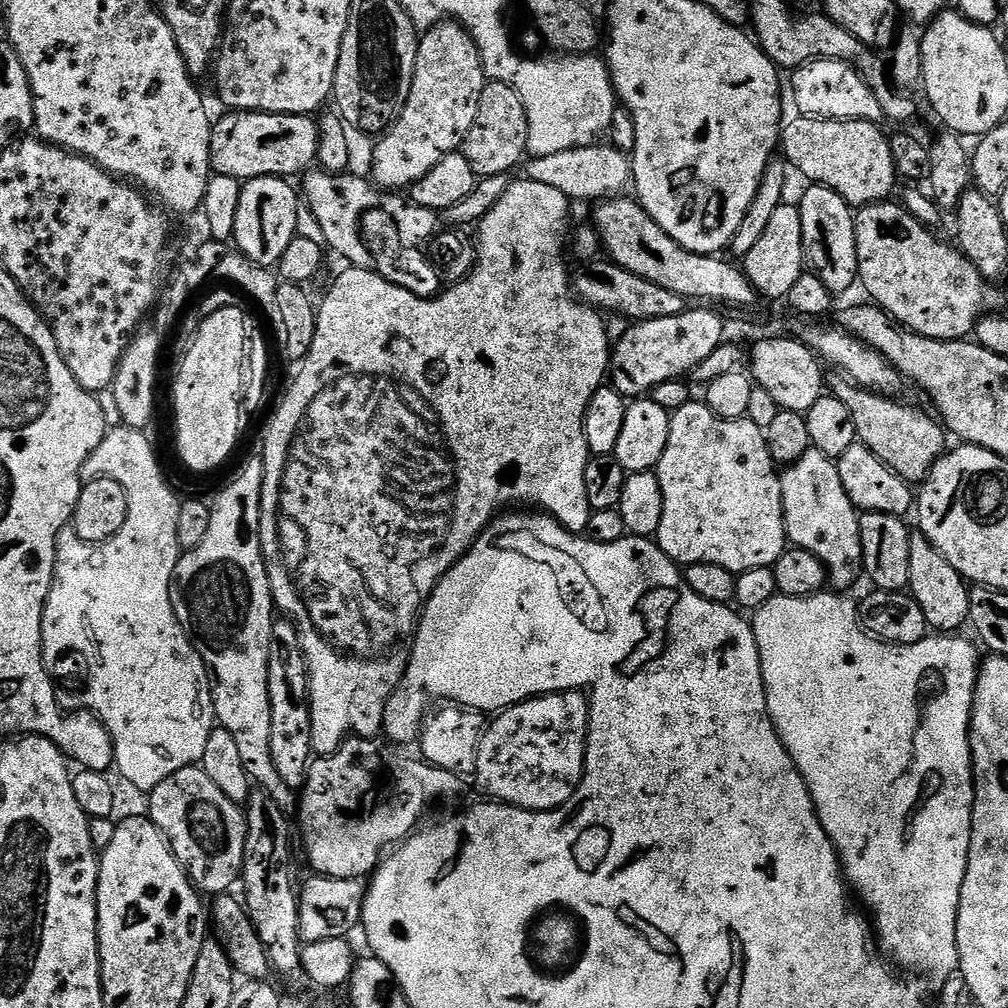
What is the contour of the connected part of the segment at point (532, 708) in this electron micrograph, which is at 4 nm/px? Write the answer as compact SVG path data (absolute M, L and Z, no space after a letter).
M580 690L533 697L501 711L487 725L476 751L473 781L489 799L549 812L573 796L584 774L589 740L589 699Z

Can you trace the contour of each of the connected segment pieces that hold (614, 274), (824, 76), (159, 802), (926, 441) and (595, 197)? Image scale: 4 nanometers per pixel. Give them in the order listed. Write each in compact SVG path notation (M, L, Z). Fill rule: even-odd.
M598 258L585 264L588 265L580 267L577 272L575 269L570 284L573 293L589 307L595 308L596 306L620 312L630 317L630 320L634 322L676 317L687 311L688 302L683 296L665 290L657 283L650 282L632 271L619 267L612 261Z
M818 59L793 69L792 96L799 115L821 120L868 120L879 123L883 119L878 98L869 88L855 65L844 60Z
M203 767L183 768L178 774L170 774L166 782L158 782L147 800L147 815L164 831L164 837L183 864L188 879L201 893L227 893L231 889L228 887L241 879L248 833L245 809L230 802L230 798L218 790Z
M842 376L835 378L830 384L831 393L850 410L859 443L878 454L878 458L882 458L882 462L886 462L886 466L890 466L890 470L898 473L907 484L916 486L924 481L946 451L946 432L941 423L908 404L903 405L899 399L867 391Z
M597 142L574 150L562 150L562 154L532 156L523 165L522 172L529 180L554 186L554 190L562 190L562 194L566 194L572 202L576 200L599 202L616 198L623 193L620 191L630 184L629 157L608 142Z

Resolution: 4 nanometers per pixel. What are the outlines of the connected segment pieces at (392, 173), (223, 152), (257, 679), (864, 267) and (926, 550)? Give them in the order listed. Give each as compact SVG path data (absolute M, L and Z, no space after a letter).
M441 22L419 37L414 78L406 106L391 128L379 137L372 152L371 179L384 190L408 190L442 158L459 153L464 136L478 118L478 98L486 83L478 46L455 22Z
M229 111L212 125L210 164L213 173L247 182L263 176L299 177L316 164L320 130L311 115L290 116L283 112Z
M252 454L244 460L244 465L236 472L236 477L221 490L216 496L216 504L211 505L210 527L206 530L206 538L194 546L194 550L184 552L180 557L176 572L172 576L172 605L178 622L183 626L184 632L192 639L193 646L198 654L204 659L204 665L212 677L212 701L216 711L216 724L225 728L234 738L238 745L238 754L242 758L242 766L246 766L246 774L249 780L259 791L265 792L274 802L278 802L280 809L290 818L298 812L297 789L286 786L282 782L282 774L278 774L278 766L274 766L274 754L270 754L270 690L268 689L268 663L270 662L270 646L272 645L272 625L274 623L274 605L272 603L272 591L270 590L270 578L266 574L264 555L262 554L262 542L260 541L260 507L262 506L262 457Z
M899 203L866 204L855 213L858 242L858 284L868 291L867 299L887 312L895 323L910 332L935 340L962 340L973 335L981 316L992 314L1004 296L973 266L959 247L943 244L933 229L927 228Z
M913 534L910 538L910 578L907 591L922 606L929 629L940 634L956 634L960 627L969 623L970 610L969 585L963 576L942 558L939 548L930 543L923 534Z

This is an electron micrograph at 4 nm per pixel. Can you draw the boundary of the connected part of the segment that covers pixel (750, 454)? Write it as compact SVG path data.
M690 402L671 413L670 438L654 469L662 486L662 522L654 540L677 565L713 564L737 574L771 568L789 547L784 525L781 473L772 461L764 429L745 419L727 421L704 402Z

